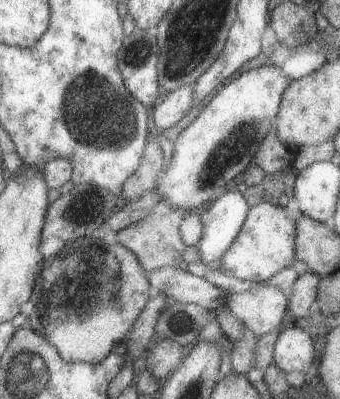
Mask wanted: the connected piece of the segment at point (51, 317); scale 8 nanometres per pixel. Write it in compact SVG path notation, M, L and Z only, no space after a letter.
M94 234L81 237L72 244L67 244L67 248L49 264L41 266L33 294L29 298L35 311L27 317L27 324L32 324L32 329L55 346L61 358L68 363L97 363L112 352L111 347L116 342L125 340L135 320L150 301L150 284L146 274L133 252L118 242L106 245Z

